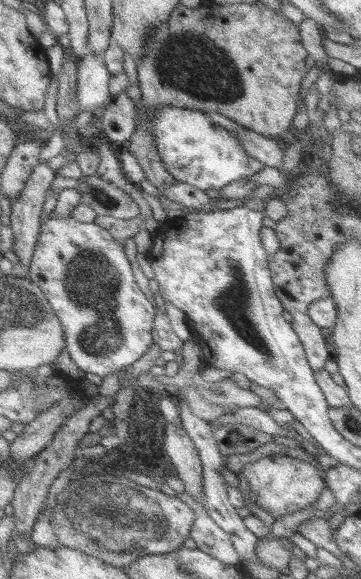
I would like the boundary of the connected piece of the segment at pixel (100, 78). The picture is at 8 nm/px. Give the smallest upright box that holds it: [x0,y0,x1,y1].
[76,55,110,113]

